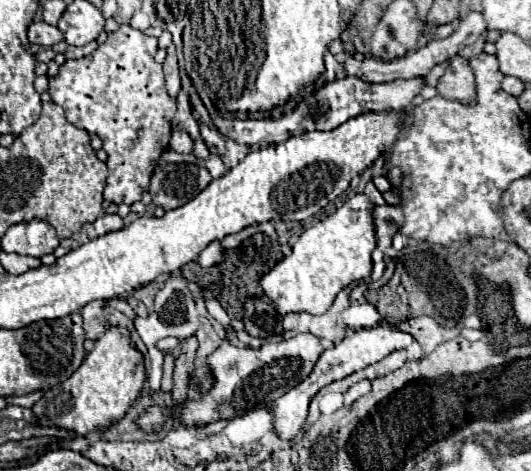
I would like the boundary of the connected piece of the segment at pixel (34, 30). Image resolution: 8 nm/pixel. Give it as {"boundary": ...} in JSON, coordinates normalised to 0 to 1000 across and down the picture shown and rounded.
{"boundary":[[[62,47],[51,64],[51,81],[58,93],[73,98],[100,98],[119,85],[119,72],[111,68],[107,55],[96,55],[89,47]]]}

